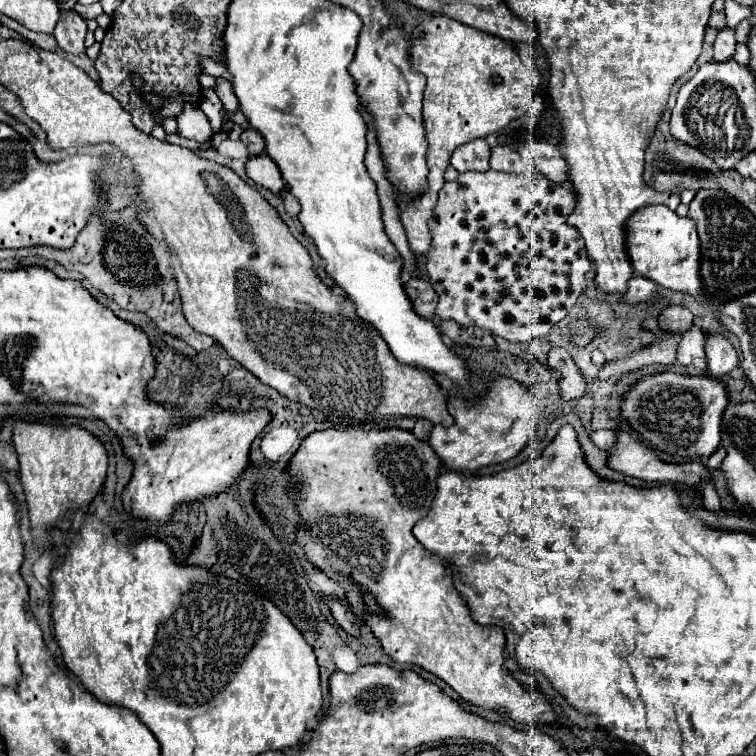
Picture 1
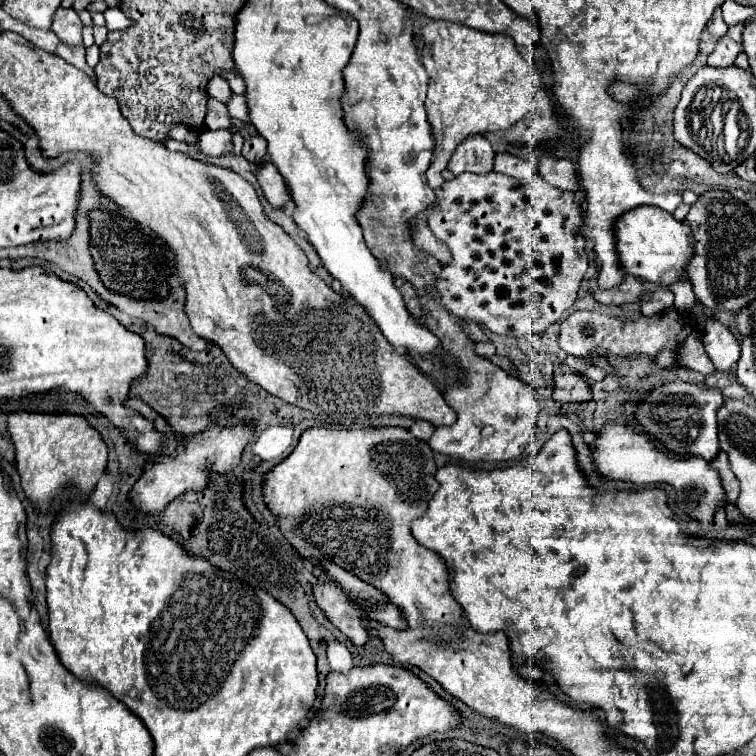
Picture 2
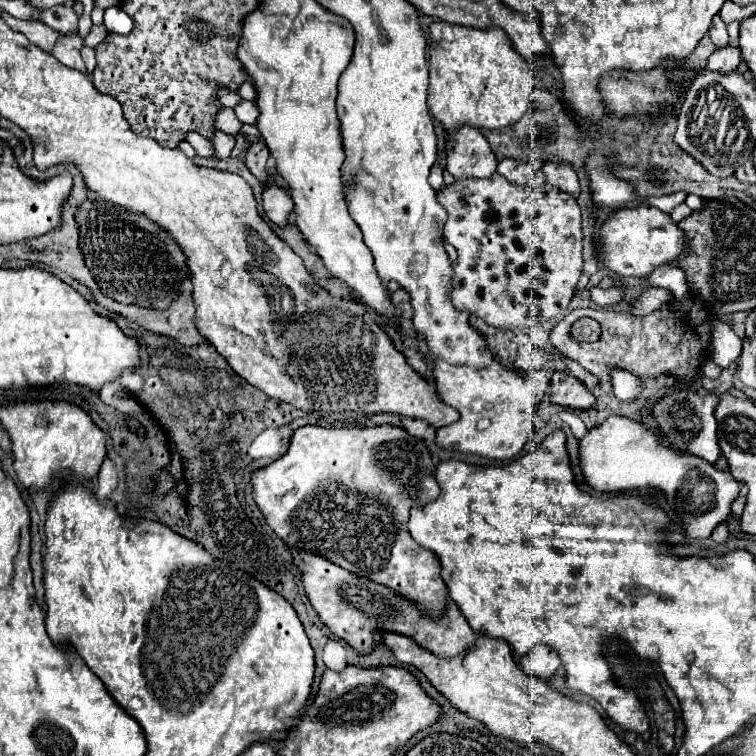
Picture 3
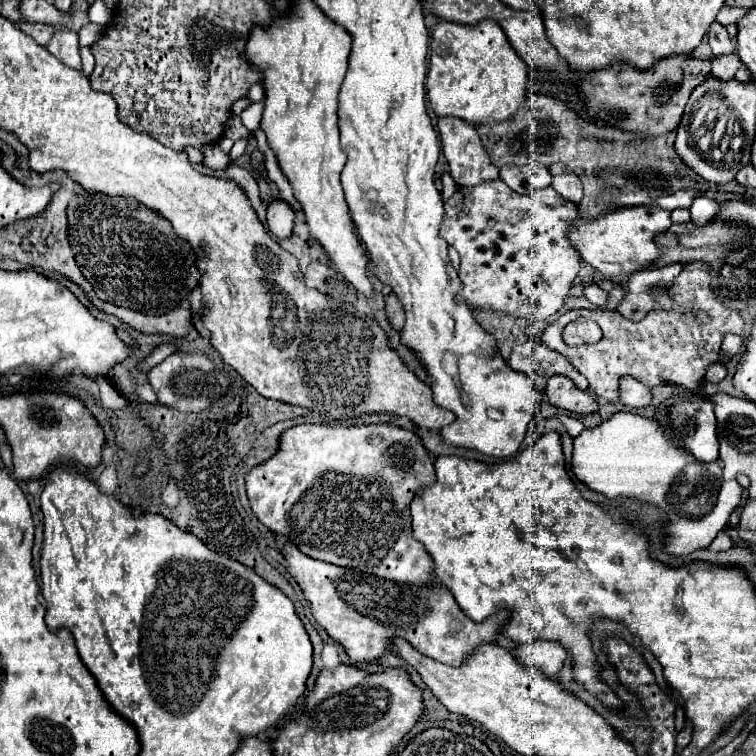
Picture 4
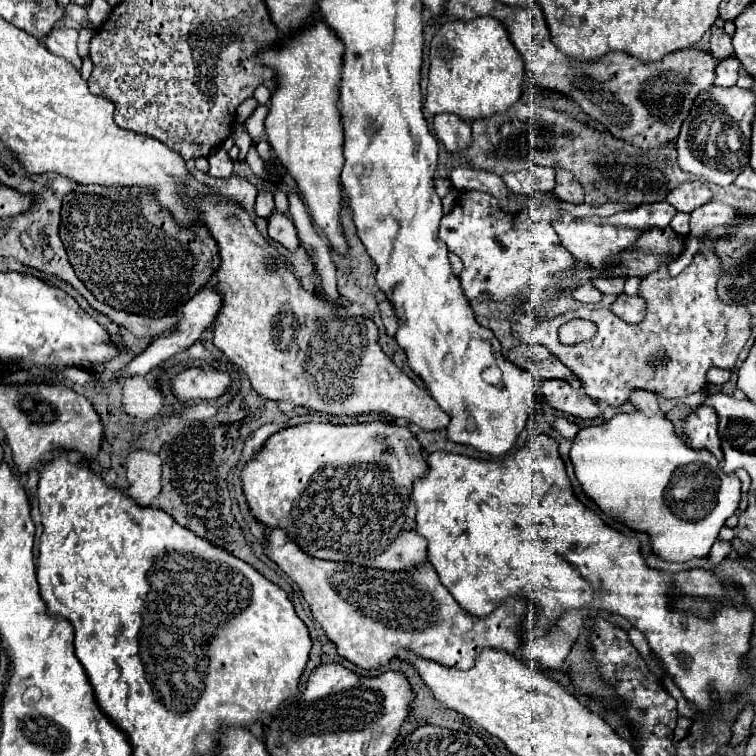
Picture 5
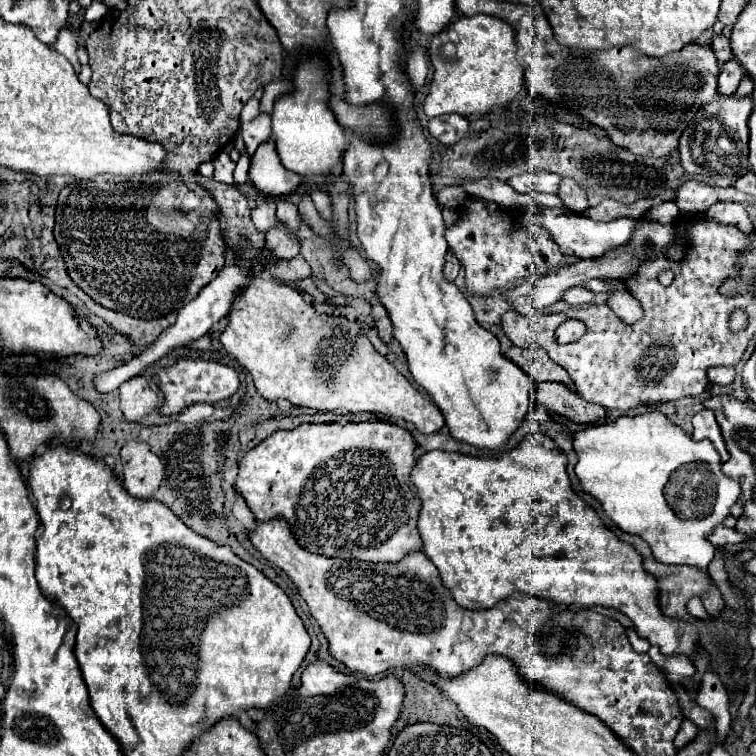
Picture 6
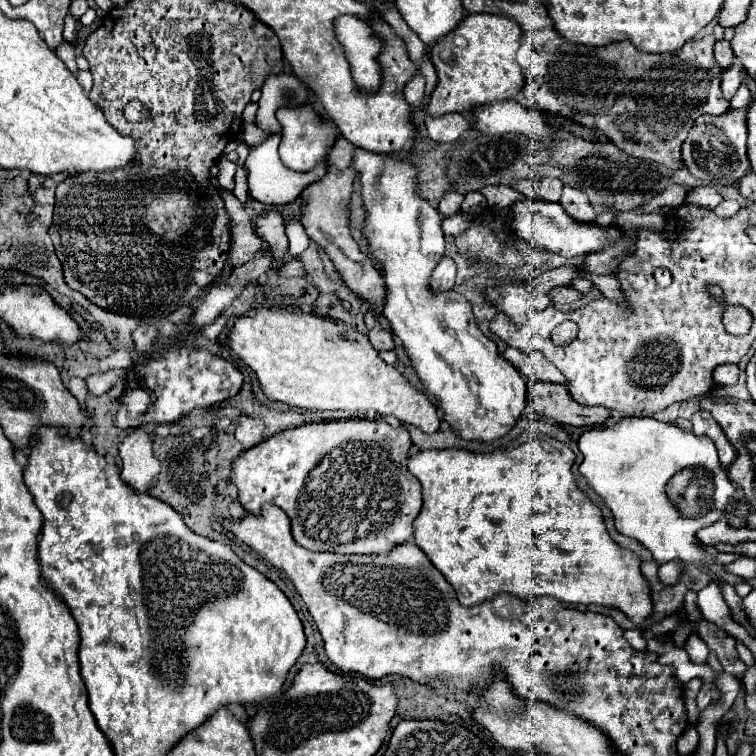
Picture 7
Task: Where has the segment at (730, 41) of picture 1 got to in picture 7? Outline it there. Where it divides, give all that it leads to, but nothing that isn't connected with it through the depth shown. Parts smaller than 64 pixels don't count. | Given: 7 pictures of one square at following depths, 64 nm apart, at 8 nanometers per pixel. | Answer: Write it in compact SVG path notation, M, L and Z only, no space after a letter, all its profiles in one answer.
M732 66L722 72L722 92L728 100L736 94L740 84L742 84L742 70L738 66Z

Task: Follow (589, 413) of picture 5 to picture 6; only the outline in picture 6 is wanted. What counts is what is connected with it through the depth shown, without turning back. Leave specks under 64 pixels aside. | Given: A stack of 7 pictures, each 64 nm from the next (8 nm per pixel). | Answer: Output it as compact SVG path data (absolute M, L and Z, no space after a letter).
M540 382L534 386L534 404L546 408L548 412L554 412L558 416L564 416L576 424L592 424L598 420L604 420L606 410L598 404L582 402L580 396L576 396L572 390L568 390L564 384L558 382Z

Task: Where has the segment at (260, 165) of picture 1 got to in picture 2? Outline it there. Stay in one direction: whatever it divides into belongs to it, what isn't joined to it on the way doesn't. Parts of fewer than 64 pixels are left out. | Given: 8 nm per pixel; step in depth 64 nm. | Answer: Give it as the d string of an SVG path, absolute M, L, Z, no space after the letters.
M264 162L258 170L256 170L256 178L260 182L260 188L264 192L264 198L276 208L282 210L288 202L290 202L290 194L286 190L286 184L280 176L280 172L276 170L276 166L272 162Z

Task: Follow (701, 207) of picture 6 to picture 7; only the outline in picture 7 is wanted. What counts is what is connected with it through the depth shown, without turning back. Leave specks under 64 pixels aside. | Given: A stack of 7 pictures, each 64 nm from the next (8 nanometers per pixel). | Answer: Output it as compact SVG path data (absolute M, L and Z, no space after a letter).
M696 186L686 196L686 202L700 204L700 206L710 208L710 210L714 210L722 200L724 200L724 196L722 196L722 192L716 186Z

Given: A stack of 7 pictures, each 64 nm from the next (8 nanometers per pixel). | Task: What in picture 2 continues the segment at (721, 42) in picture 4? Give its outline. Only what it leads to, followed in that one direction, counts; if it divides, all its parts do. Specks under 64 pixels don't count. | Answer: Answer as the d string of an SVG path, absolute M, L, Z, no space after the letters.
M718 8L718 10L712 14L710 22L708 22L708 32L710 32L716 40L720 40L720 38L726 34L726 30L728 30L728 26L726 26L726 22L722 20L722 10Z

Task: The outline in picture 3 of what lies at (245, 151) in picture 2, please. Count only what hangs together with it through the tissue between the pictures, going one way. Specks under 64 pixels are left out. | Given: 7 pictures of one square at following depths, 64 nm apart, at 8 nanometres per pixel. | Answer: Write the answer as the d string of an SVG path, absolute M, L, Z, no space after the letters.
M254 142L250 144L250 148L246 150L246 166L248 170L260 180L260 182L268 182L268 172L266 172L266 164L268 164L268 148L264 142Z

